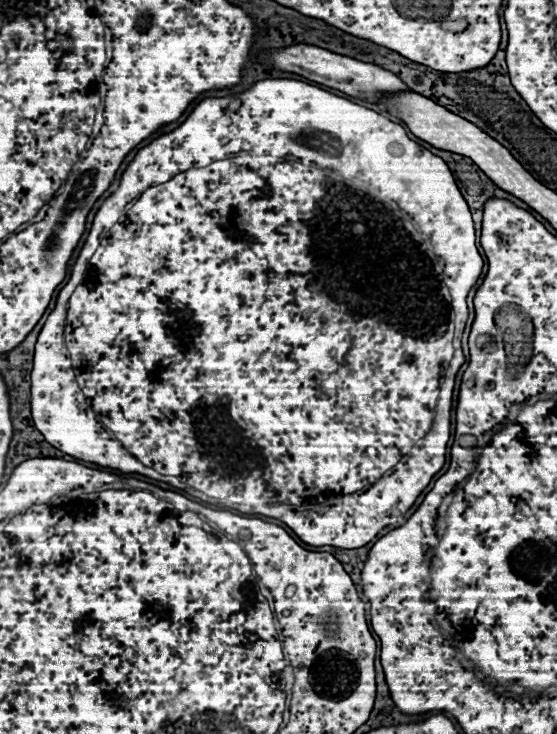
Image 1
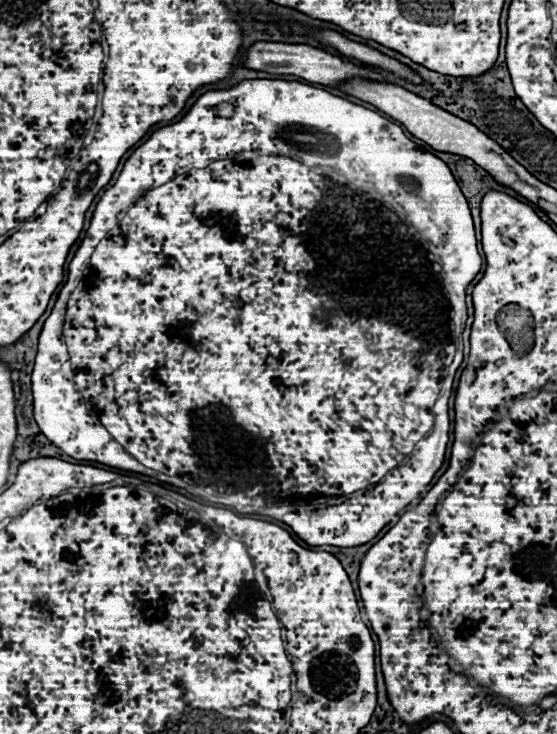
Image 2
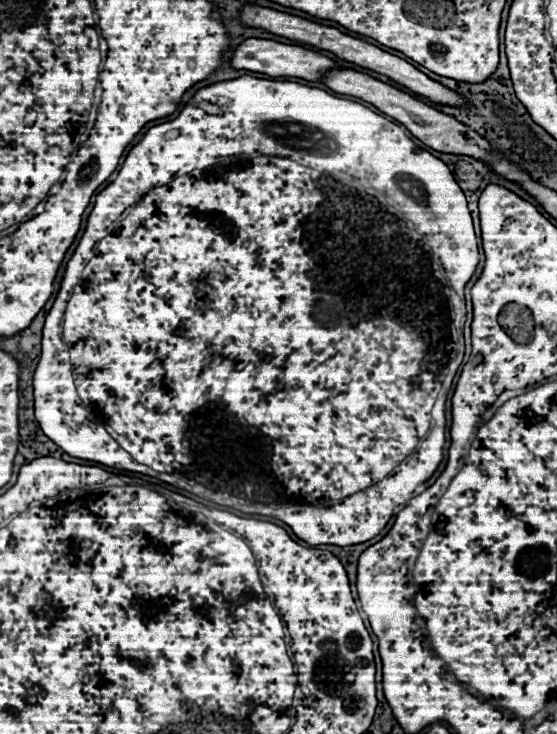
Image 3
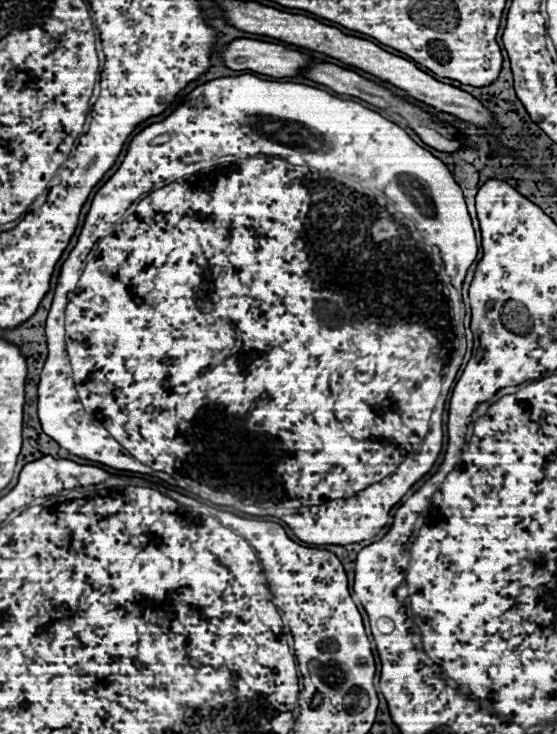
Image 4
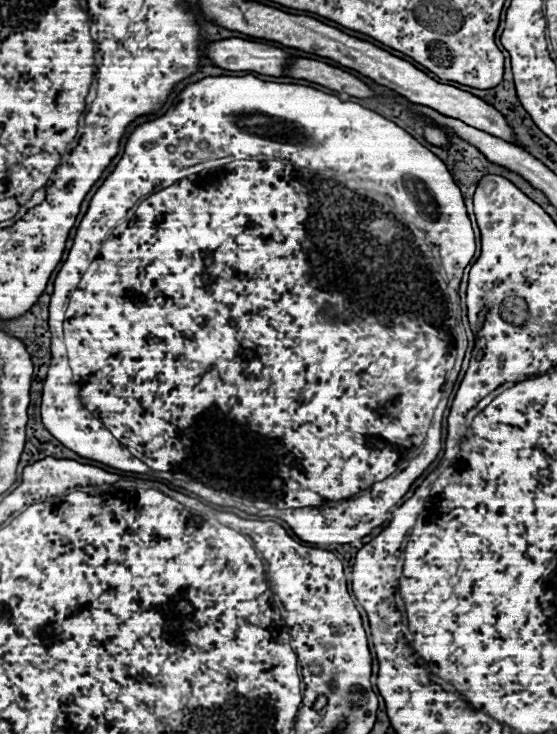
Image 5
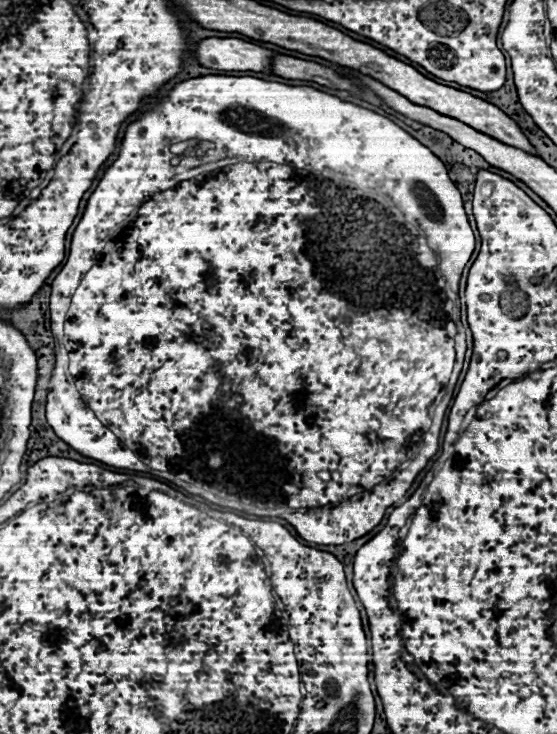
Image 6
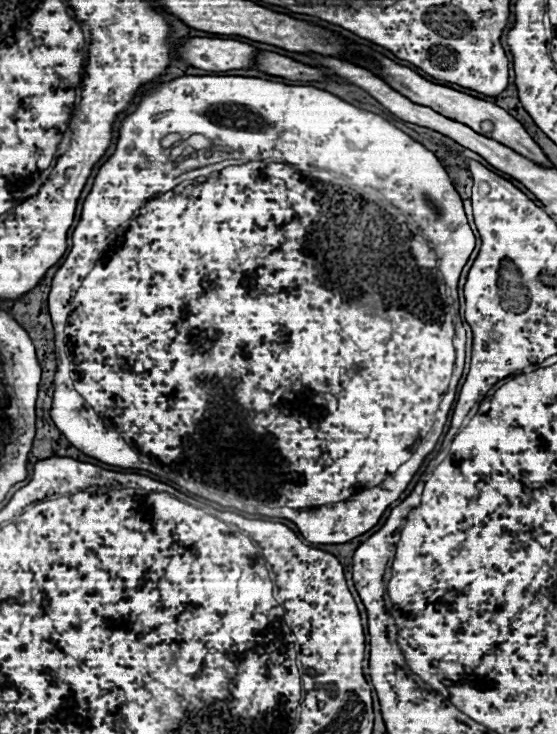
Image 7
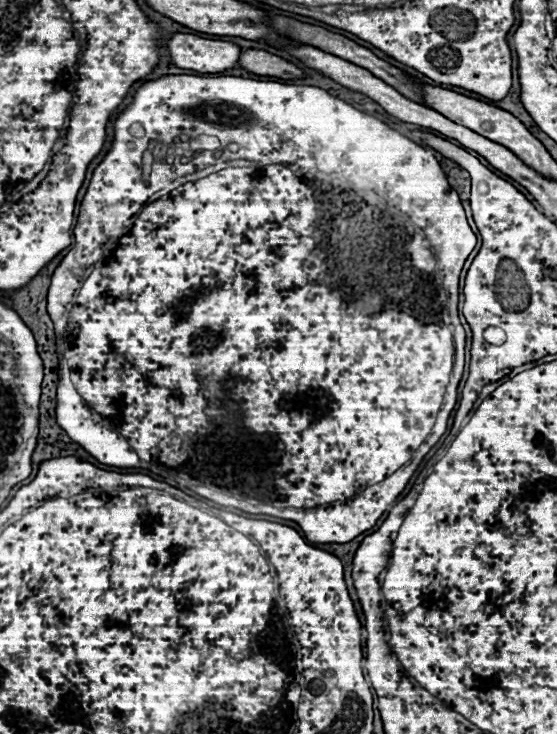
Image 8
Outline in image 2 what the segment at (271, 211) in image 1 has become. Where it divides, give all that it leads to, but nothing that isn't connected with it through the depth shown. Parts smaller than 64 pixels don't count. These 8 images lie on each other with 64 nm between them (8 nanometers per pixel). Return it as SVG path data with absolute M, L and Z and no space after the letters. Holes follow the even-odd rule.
M244 80L244 82L240 82L240 84L236 84L236 86L234 86L234 88L228 88L228 90L212 90L212 92L206 92L206 94L202 94L202 96L200 96L200 98L198 98L198 100L196 100L196 104L194 104L194 106L192 106L192 108L190 108L190 112L188 112L188 114L186 114L186 116L184 116L184 118L182 118L182 120L180 120L180 122L176 122L176 124L174 124L174 126L166 126L166 128L160 128L160 130L156 130L156 132L154 132L154 134L152 134L152 136L150 136L150 140L148 140L148 142L146 142L146 144L142 144L142 146L140 146L140 148L136 148L136 152L134 152L134 154L132 154L132 156L130 156L130 158L128 158L128 160L126 160L126 164L124 164L124 168L122 168L122 172L120 172L120 176L118 176L118 180L116 180L116 186L112 186L112 188L110 188L110 190L106 190L106 192L104 192L104 196L102 196L102 198L100 198L100 202L98 202L98 206L96 206L96 210L94 210L94 216L92 216L92 222L90 222L90 228L88 228L88 232L86 232L86 238L84 238L84 240L82 240L82 244L80 244L80 248L78 248L78 252L76 252L76 256L74 256L74 258L72 258L72 262L70 262L70 266L68 266L68 280L66 280L66 284L64 284L64 288L62 288L62 290L60 290L60 294L58 294L58 300L56 300L56 304L54 304L54 308L52 308L52 312L50 312L50 316L48 316L48 320L46 320L46 324L44 324L44 328L42 328L42 334L40 334L40 342L38 342L38 354L36 354L36 364L34 364L34 370L32 370L32 375L31 375L31 382L32 382L32 387L31 387L31 390L32 390L32 394L34 394L34 420L36 420L36 422L38 422L38 426L40 426L40 430L42 430L42 434L44 434L44 436L46 436L46 438L48 438L48 440L50 440L50 442L52 442L52 444L54 444L54 446L58 446L58 448L60 448L60 450L62 450L62 452L64 452L64 454L68 454L68 456L72 456L72 458L76 458L76 460L96 460L96 462L100 462L100 464L106 464L106 466L112 466L112 468L120 468L120 470L130 470L130 472L140 472L140 474L146 474L146 476L152 476L152 477L154 477L154 478L158 478L158 480L162 480L162 482L165 482L165 483L168 483L168 484L174 484L174 486L178 486L178 488L184 488L184 490L186 490L186 492L190 492L190 494L194 494L194 496L200 496L200 498L204 498L204 500L208 500L208 502L214 502L214 496L234 496L234 494L238 494L238 496L240 496L240 494L242 494L242 502L244 502L244 504L250 504L250 506L244 506L244 508L242 508L242 510L238 510L238 512L242 512L242 514L252 514L252 512L254 512L254 514L264 514L264 516L272 516L272 518L276 518L276 520L282 520L282 522L286 522L286 524L288 524L288 526L290 526L290 528L292 528L292 530L294 530L294 534L296 534L296 536L298 536L298 538L302 538L302 540L304 540L304 542L306 542L306 544L310 544L310 546L324 546L324 544L326 544L326 546L338 546L338 548L354 548L354 546L362 546L362 544L366 544L366 542L370 542L370 540L372 540L372 538L374 538L374 536L376 536L376 534L378 534L378 532L380 532L380 530L382 530L382 528L384 528L384 526L386 526L386 524L390 524L390 522L392 522L392 520L394 520L394 518L396 518L396 516L400 516L400 514L402 514L402 512L404 512L404 508L406 508L406 506L408 506L408 504L410 504L410 502L412 502L412 500L416 500L416 498L418 498L418 496L420 496L420 492L422 492L422 490L424 490L424 488L426 488L426 486L428 486L428 484L430 484L430 480L432 480L432 478L434 478L434 474L436 474L436 472L438 472L438 470L440 470L440 466L442 466L442 462L444 462L444 454L446 454L446 444L448 444L448 430L450 430L450 418L448 418L448 398L450 398L450 395L451 395L451 392L452 392L452 380L454 380L454 374L456 374L456 370L458 370L458 368L459 368L459 367L460 367L460 365L461 365L461 364L462 364L462 361L463 361L463 358L464 358L464 354L463 354L463 349L462 349L462 347L463 347L463 342L462 342L462 330L464 330L464 324L466 324L466 318L468 318L468 316L456 316L456 300L452 300L452 292L450 292L450 288L446 288L446 286L444 286L444 282L468 282L468 284L470 284L470 282L472 282L472 280L474 280L474 278L476 278L476 274L478 274L478 272L480 272L480 268L482 268L482 258L480 258L480 254L478 254L478 248L476 248L476 236L474 236L474 226L472 226L472 216L470 216L470 208L468 208L468 202L466 202L466 198L464 198L464 194L462 194L462 192L460 192L460 186L458 186L458 182L456 182L456 178L454 178L454 176L452 176L452 172L450 172L450 168L448 168L448 166L446 166L446 162L442 162L442 160L440 160L440 158L436 158L436 156L434 156L434 154L430 154L430 152L422 152L422 150L418 150L418 148L416 148L416 144L414 144L414 142L410 142L410 140L408 140L408 138L406 138L406 134L404 134L404 130L402 130L402 128L400 128L400 126L396 126L396 124L392 124L392 122L390 122L390 120L386 120L386 118L382 118L382 116L380 116L380 114L376 114L376 112L372 112L372 110L368 110L368 108L364 108L364 106L358 106L358 104L352 104L352 102L348 102L348 100L344 100L344 98L338 98L338 96L334 96L334 94L330 94L330 92L326 92L326 90L320 90L320 88L314 88L314 86L308 86L308 84L302 84L302 82L288 82L288 80ZM250 150L256 150L256 152L260 152L260 154L264 154L264 156L256 156L256 158L252 158L252 160L224 160L224 158L226 158L226 156L230 156L230 154L238 154L238 152L250 152ZM124 210L128 210L128 212L126 212L126 216L124 216L124 218L122 218L122 222L120 222L120 224L118 224L118 216L120 216L120 212L124 212ZM408 218L410 218L410 220L414 220L414 226L416 226L416 228L418 228L418 230L420 230L420 234L422 234L422 236L428 236L428 240L430 240L430 242L432 242L432 244L434 244L434 246L436 246L436 250L440 250L440 258L442 258L442 264L444 264L444 272L440 272L440 260L438 260L438 258L436 258L436 254L432 254L432 244L428 244L428 240L422 240L422 236L420 236L420 234L418 234L418 232L416 232L416 228L414 228L414 226L412 226L412 224L410 224L410 220L408 220ZM208 406L210 406L210 408L212 408L212 410L214 410L214 408L216 408L216 424L198 424L198 422L200 422L200 420L202 420L202 414L200 414L200 410L206 410L206 408L208 408ZM304 504L314 504L314 510L296 510L296 506L304 506Z

